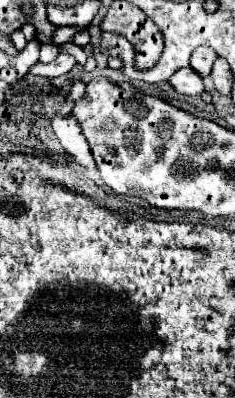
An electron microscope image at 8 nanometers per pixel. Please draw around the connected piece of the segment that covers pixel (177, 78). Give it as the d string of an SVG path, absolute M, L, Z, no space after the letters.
M189 65L181 67L177 73L173 73L169 77L169 85L181 95L201 95L205 91L201 77L197 77L197 73L193 73L193 69Z

